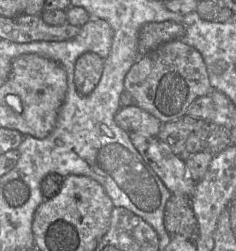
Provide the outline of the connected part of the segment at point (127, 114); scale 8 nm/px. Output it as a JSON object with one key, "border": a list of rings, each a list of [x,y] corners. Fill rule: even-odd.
{"border":[[[136,104],[120,107],[115,115],[115,122],[128,133],[139,133],[156,137],[163,123]]]}

